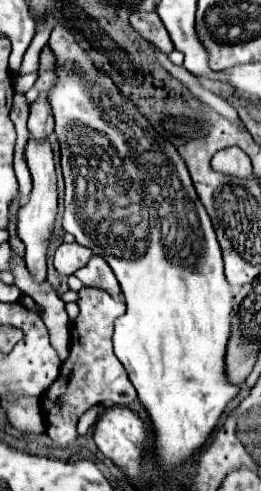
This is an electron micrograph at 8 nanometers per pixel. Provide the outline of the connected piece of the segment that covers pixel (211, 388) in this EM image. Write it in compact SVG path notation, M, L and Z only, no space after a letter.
M63 26L53 28L49 46L57 54L57 84L49 92L49 104L55 114L65 178L63 230L101 256L121 284L127 312L115 320L115 356L125 366L139 400L151 416L159 464L175 468L205 444L221 412L239 392L237 386L225 380L223 370L233 294L223 272L221 248L211 218L195 194L185 162L173 144L157 136L133 102L119 92L107 74L93 66L85 50Z

